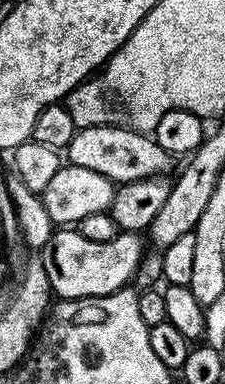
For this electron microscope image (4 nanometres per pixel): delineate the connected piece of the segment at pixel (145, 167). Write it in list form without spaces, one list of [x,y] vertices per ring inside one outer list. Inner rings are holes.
[[[111,123],[77,129],[75,138],[71,138],[67,149],[68,163],[87,166],[87,170],[103,174],[103,178],[112,180],[114,185],[164,176],[170,171],[168,168],[175,163],[174,157],[163,150],[163,146],[159,146],[152,135],[137,132],[128,126],[117,127],[116,123]]]

